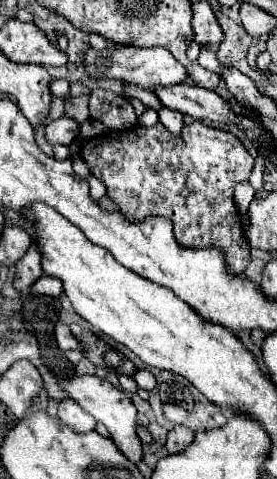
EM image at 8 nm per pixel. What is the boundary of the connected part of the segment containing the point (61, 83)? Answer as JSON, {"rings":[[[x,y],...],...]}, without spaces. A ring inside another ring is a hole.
{"rings":[[[64,79],[52,81],[52,95],[58,97],[60,101],[70,101],[72,99],[72,95],[70,95],[70,83],[64,81]]]}

